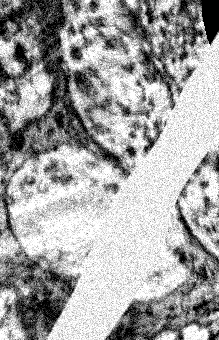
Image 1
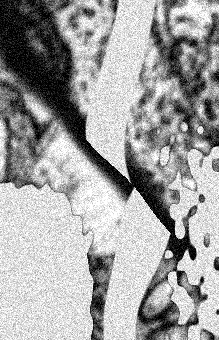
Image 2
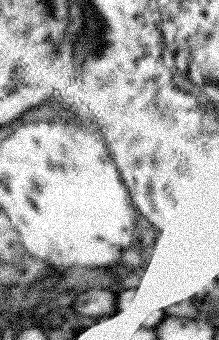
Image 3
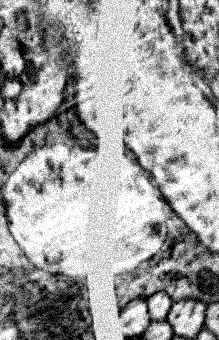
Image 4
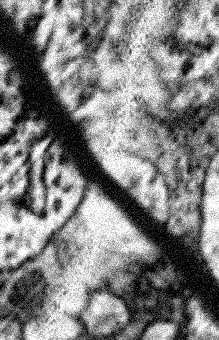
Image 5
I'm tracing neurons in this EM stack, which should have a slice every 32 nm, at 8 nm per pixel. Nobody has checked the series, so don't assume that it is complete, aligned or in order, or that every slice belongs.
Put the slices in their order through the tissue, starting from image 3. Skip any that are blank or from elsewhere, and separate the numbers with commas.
3, 2, 4, 1, 5

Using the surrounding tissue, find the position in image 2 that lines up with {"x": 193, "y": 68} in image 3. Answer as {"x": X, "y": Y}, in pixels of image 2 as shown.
{"x": 218, "y": 110}

